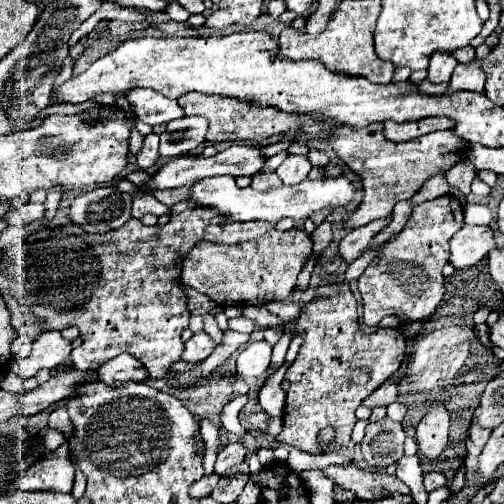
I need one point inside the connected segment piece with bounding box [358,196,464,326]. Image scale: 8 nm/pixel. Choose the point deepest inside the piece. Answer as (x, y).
(405, 279)

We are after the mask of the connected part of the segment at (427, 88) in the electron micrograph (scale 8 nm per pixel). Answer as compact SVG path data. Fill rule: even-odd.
M422 80L422 82L418 82L416 86L418 86L418 90L420 90L422 94L444 94L446 88L448 88L448 84L432 84L432 82L428 82L428 80Z

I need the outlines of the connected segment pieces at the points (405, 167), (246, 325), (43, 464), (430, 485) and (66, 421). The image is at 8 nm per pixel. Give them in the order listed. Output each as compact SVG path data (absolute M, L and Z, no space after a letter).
M368 124L358 130L338 126L332 128L332 136L328 138L328 144L336 150L336 154L364 182L364 202L350 218L344 220L344 228L358 228L378 218L386 218L398 200L412 198L428 178L448 172L466 154L466 146L462 146L464 138L456 136L454 128L432 132L408 142L388 142L382 130L382 124Z
M238 316L238 318L230 318L228 320L228 328L234 330L234 332L248 332L250 334L250 332L254 332L256 324L246 316Z
M42 458L16 480L18 490L58 490L72 492L74 464L70 458Z
M428 472L428 474L424 474L424 490L426 492L432 492L432 490L444 486L444 484L446 484L444 474L440 474L440 472Z
M60 406L60 408L54 408L54 410L52 410L50 420L48 420L48 428L54 428L54 430L62 432L62 434L66 436L66 440L72 438L72 434L74 434L72 428L74 428L74 426L72 426L72 422L70 422L70 418L68 418L66 406Z

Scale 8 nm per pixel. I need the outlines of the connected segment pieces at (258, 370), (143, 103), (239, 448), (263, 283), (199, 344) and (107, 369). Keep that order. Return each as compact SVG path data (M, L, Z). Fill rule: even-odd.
M266 340L250 342L240 352L240 356L236 360L238 374L244 376L244 378L256 378L256 376L260 376L268 368L270 356L272 356L272 346Z
M130 90L126 94L128 102L132 104L136 118L146 124L168 124L176 118L182 118L184 112L176 100L164 98L154 90Z
M234 442L234 444L228 444L220 454L218 454L218 460L216 460L216 474L224 474L230 466L236 466L236 464L242 464L244 462L244 456L246 456L246 446L242 442Z
M296 228L288 230L288 232L270 230L256 240L242 242L242 244L230 244L230 246L222 246L222 244L214 244L214 242L198 242L188 252L188 256L182 264L182 282L186 286L206 294L218 306L240 306L240 308L262 306L272 300L286 300L292 294L292 290L296 286L296 278L302 272L310 254L312 254L310 236L302 230L296 230Z
M198 332L186 342L182 360L184 362L202 362L212 354L214 348L216 348L216 342L206 332Z
M128 352L104 362L98 370L98 378L106 384L114 384L114 382L128 382L128 380L134 380L134 382L144 382L148 378L144 366L134 358L130 356Z

